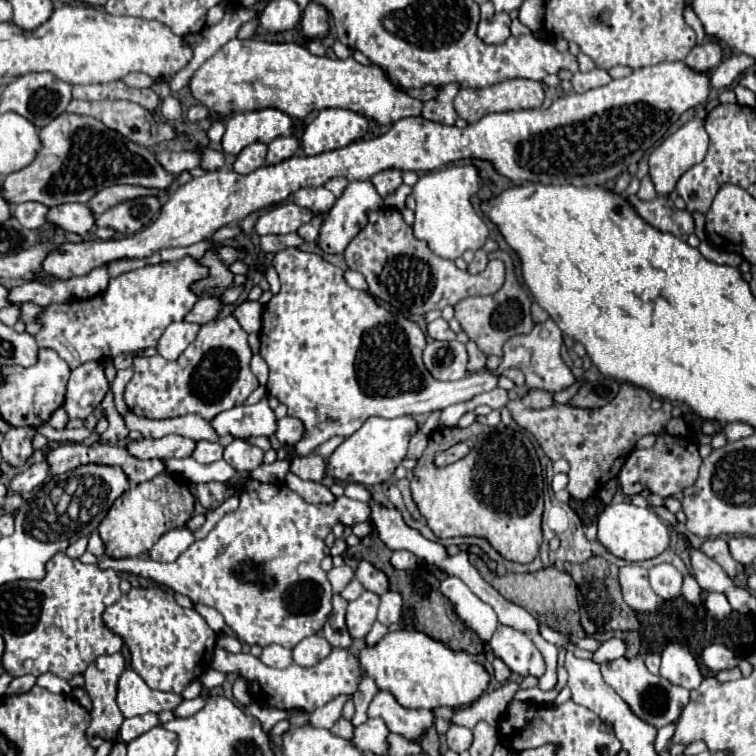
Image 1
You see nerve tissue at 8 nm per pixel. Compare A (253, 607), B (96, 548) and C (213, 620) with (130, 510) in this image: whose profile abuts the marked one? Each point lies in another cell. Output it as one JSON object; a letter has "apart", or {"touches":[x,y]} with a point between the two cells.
{"A":{"touches":[125,557]},"B":{"touches":[102,540]},"C":"apart"}

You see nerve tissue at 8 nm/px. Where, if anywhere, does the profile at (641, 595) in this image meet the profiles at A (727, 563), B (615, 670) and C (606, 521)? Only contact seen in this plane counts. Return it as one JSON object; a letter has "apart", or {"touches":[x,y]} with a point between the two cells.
{"A":"apart","B":"apart","C":{"touches":[634,561]}}

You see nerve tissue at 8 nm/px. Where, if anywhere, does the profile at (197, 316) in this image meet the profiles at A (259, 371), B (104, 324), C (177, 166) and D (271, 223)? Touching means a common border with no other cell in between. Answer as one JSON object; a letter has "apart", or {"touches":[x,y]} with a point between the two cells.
{"A":"apart","B":{"touches":[189,310]},"C":"apart","D":"apart"}

